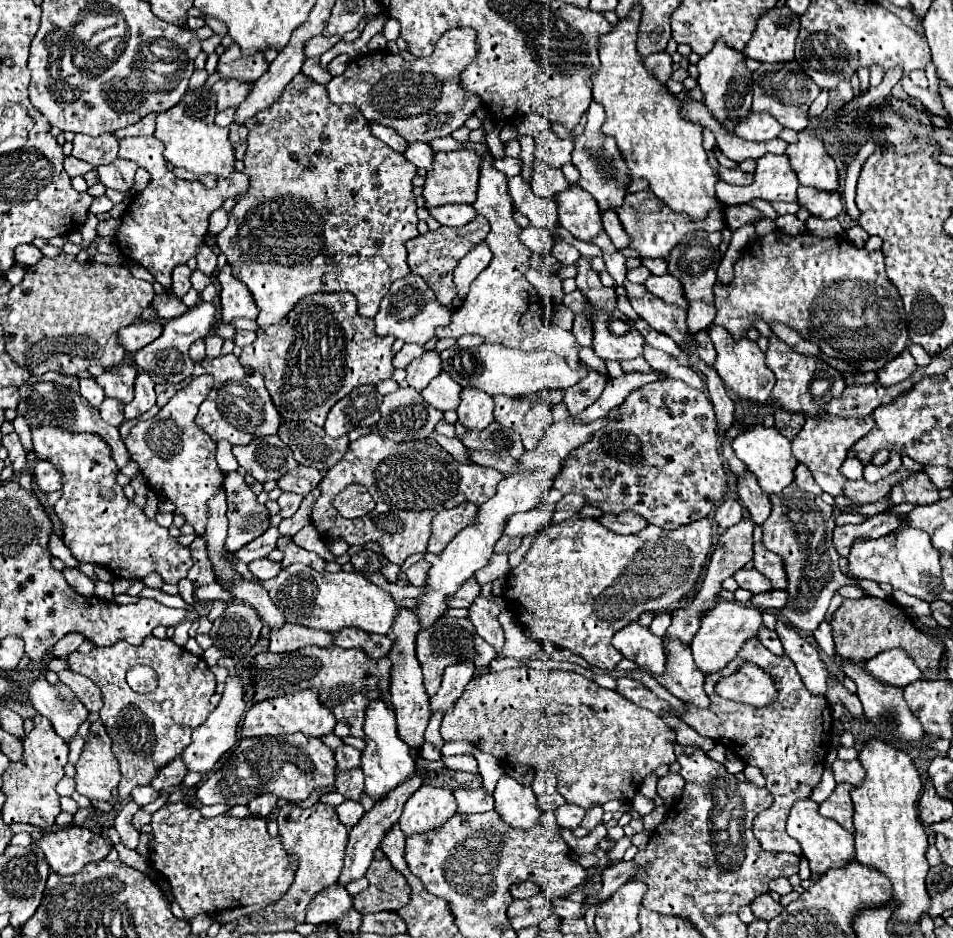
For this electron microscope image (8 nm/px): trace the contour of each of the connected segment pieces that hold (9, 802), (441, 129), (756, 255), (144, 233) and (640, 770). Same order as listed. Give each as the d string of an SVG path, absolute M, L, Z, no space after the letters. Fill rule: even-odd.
M37 714L33 724L35 724L33 730L25 734L23 738L23 760L9 762L7 770L3 772L1 790L7 796L7 800L3 804L1 816L7 824L25 822L25 824L33 824L39 828L51 828L55 824L57 814L61 812L61 806L59 806L61 796L55 792L55 784L65 776L63 768L67 764L69 746L67 742L63 742L63 738L55 734L47 718Z
M455 28L443 34L431 56L413 62L387 50L371 52L347 64L341 76L325 86L333 104L351 104L361 110L369 122L397 130L407 142L431 142L449 136L481 106L479 96L463 90L459 72L477 54L475 30Z
M773 230L761 238L757 238L743 254L741 258L735 262L735 276L729 284L723 284L723 282L715 282L715 308L717 308L717 314L715 314L715 320L709 324L711 326L723 326L733 340L739 340L739 338L745 338L749 328L755 326L757 320L763 320L767 324L773 324L773 322L779 322L779 324L785 324L789 326L791 330L799 332L805 340L817 344L821 348L823 354L831 356L831 358L837 358L837 360L845 360L849 366L853 366L855 370L859 372L877 372L881 370L887 362L891 362L893 358L897 358L907 346L909 346L909 334L907 334L907 320L905 320L905 312L903 312L903 302L901 302L901 296L897 292L897 288L889 282L887 274L885 274L885 264L883 264L883 252L881 250L865 250L865 248L857 248L853 246L851 242L847 242L847 238L817 238L813 236L811 232L803 232L799 236L791 236L791 234L785 234L781 230Z
M155 136L121 138L119 158L137 162L151 174L151 182L143 192L139 192L131 200L125 214L121 216L121 226L115 236L117 248L125 258L135 260L143 268L147 268L153 274L153 278L165 290L169 290L173 268L197 256L199 246L205 242L211 212L221 208L227 198L245 196L249 190L249 176L243 172L233 172L231 178L219 178L217 188L213 190L205 188L201 182L179 180L173 172L165 168L163 144Z
M505 668L495 674L473 678L455 704L455 710L445 714L441 722L443 740L471 742L481 752L487 752L509 766L523 764L535 770L555 772L559 780L557 792L569 804L577 804L585 810L613 798L635 798L645 776L655 772L661 764L671 766L675 762L675 752L671 750L667 730L669 726L651 710L635 706L621 694L601 688L577 672L533 668Z

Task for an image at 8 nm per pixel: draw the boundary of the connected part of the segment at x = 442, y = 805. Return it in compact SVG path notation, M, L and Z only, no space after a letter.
M421 786L403 808L399 828L405 836L421 834L443 826L451 816L457 814L457 800L451 790Z

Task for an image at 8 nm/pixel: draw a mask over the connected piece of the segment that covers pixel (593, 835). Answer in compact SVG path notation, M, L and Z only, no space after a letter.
M602 822L601 826L597 826L597 830L589 832L589 834L583 836L583 838L575 838L573 832L569 832L569 830L561 830L561 836L563 836L563 840L571 846L573 852L577 852L579 856L589 856L589 854L593 854L593 852L597 850L599 842L605 840L607 830L605 830L605 825Z

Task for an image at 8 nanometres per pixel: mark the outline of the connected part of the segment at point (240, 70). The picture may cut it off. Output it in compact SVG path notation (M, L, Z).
M231 44L221 56L219 56L219 64L217 64L217 72L221 76L221 80L237 80L237 82L245 82L245 84L253 84L257 78L261 78L267 72L267 62L263 58L263 54L255 54L255 56L243 56L239 46Z

